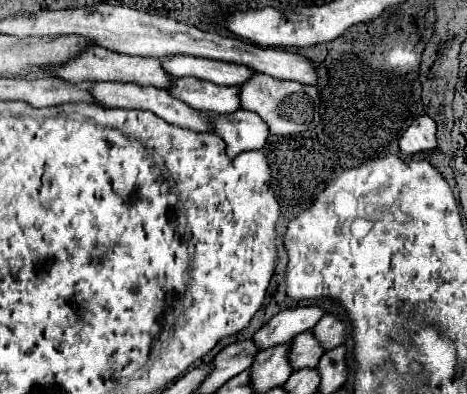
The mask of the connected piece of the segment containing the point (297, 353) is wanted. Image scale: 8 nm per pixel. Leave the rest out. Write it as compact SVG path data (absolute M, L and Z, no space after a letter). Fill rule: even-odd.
M311 330L299 334L297 338L293 338L293 350L291 350L291 364L295 370L299 368L311 368L317 366L317 362L321 360L321 356L325 354L325 348L317 342L315 334Z

